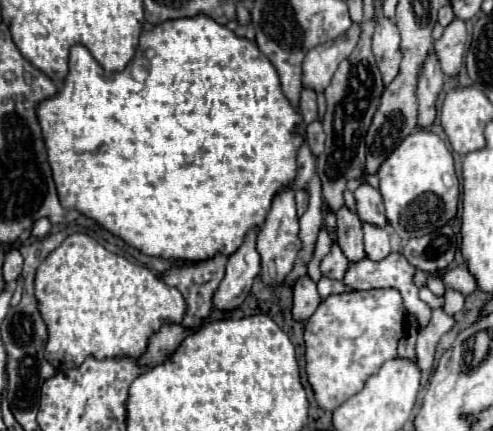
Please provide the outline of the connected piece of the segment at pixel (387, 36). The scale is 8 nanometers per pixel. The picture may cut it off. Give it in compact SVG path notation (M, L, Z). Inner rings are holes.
M385 16L377 20L375 32L373 32L373 54L383 74L383 82L391 84L399 74L403 50L401 50L401 36L397 26Z

